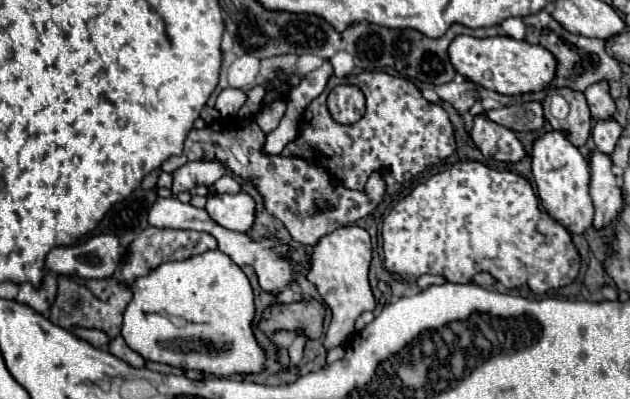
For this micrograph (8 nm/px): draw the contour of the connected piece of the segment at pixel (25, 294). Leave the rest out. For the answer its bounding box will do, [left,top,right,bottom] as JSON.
[17,272,57,314]

